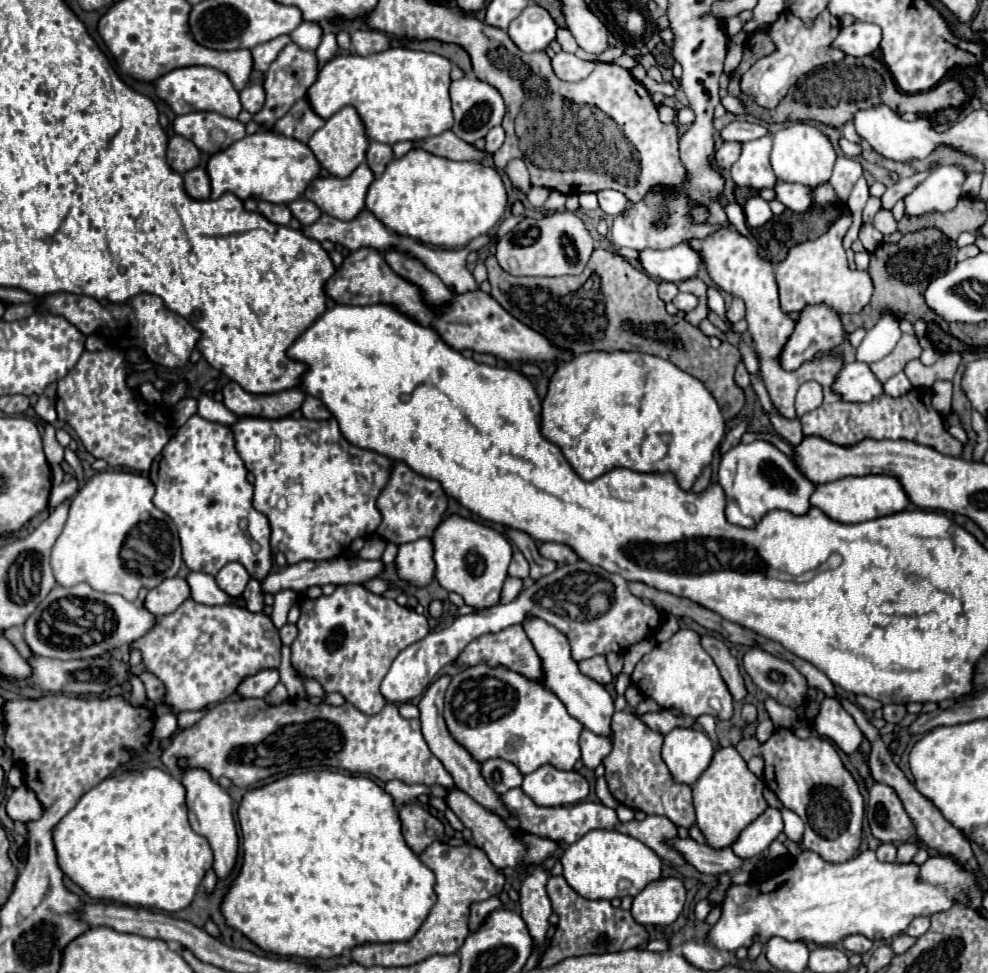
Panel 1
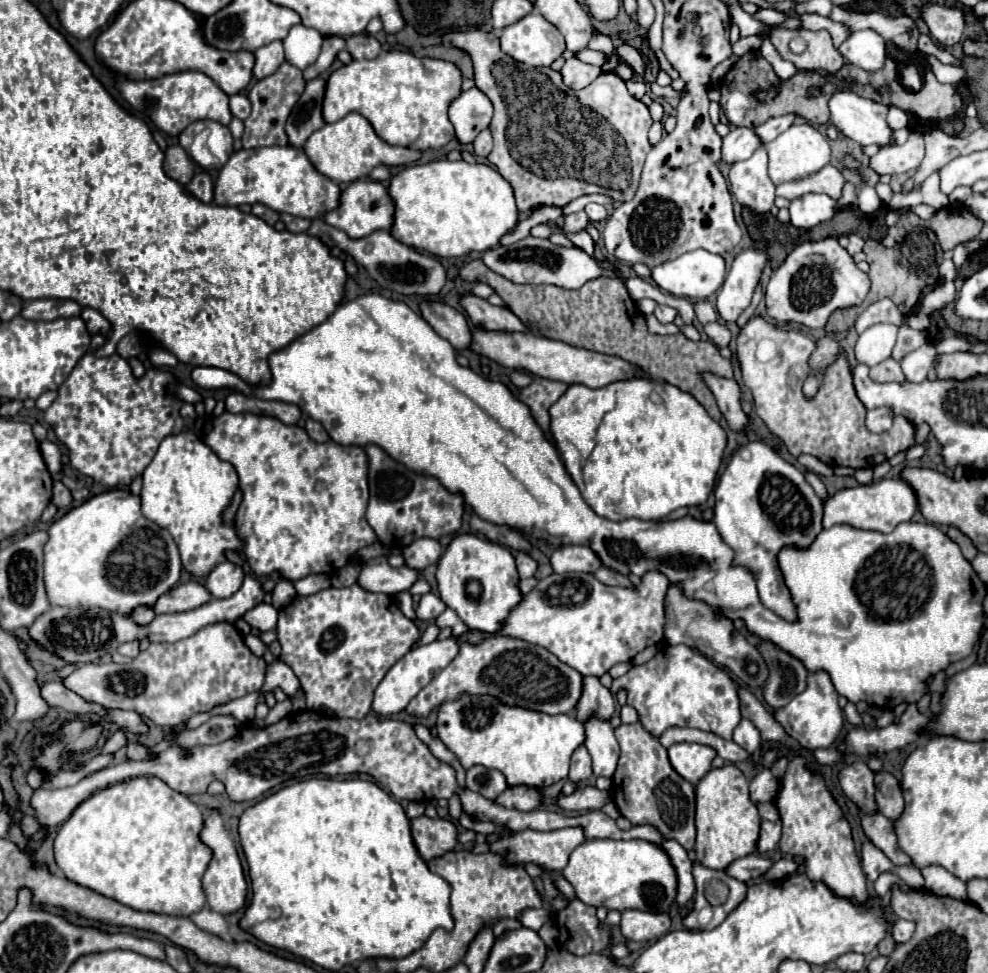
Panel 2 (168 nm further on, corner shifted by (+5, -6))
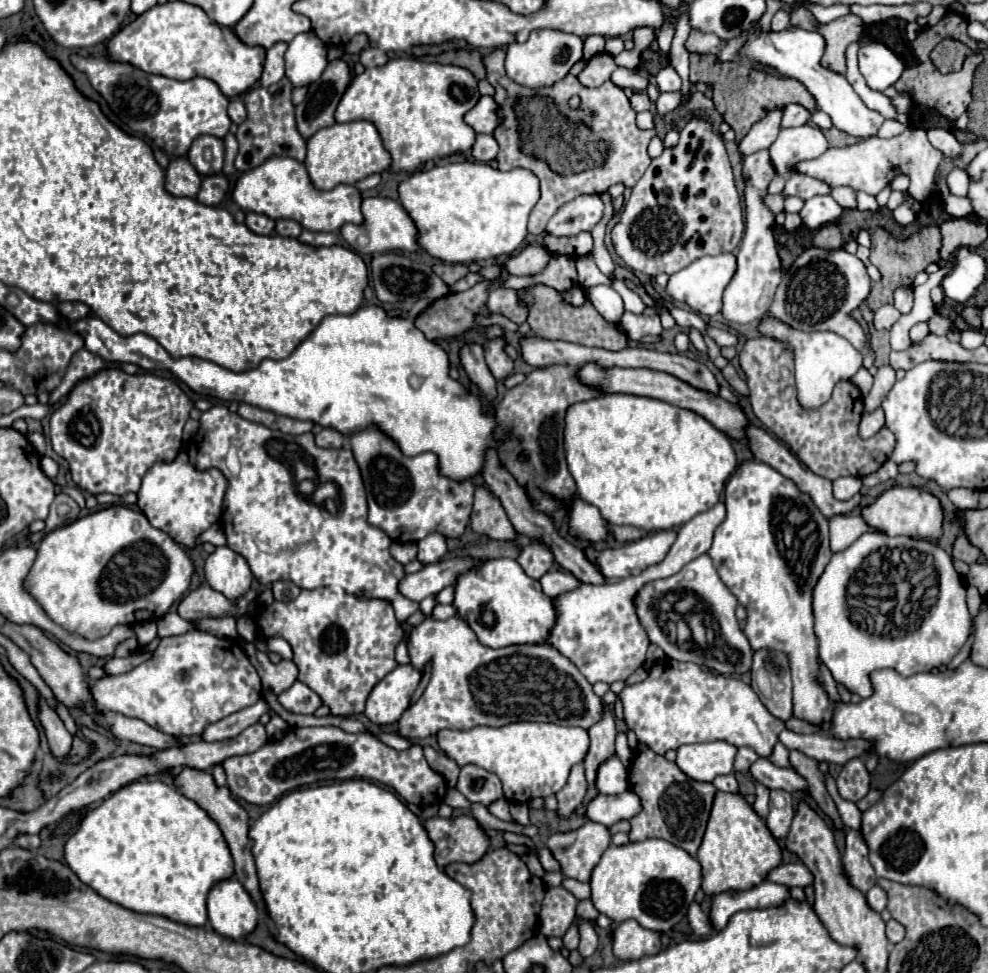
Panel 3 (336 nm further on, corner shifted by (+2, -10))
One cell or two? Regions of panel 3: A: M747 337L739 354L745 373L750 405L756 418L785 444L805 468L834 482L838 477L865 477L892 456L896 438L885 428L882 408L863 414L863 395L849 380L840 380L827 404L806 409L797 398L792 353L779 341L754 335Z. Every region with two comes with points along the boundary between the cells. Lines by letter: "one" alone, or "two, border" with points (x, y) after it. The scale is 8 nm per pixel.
A: two, border (862, 413), (857, 424), (857, 432), (861, 438), (868, 438), (880, 428), (884, 428)

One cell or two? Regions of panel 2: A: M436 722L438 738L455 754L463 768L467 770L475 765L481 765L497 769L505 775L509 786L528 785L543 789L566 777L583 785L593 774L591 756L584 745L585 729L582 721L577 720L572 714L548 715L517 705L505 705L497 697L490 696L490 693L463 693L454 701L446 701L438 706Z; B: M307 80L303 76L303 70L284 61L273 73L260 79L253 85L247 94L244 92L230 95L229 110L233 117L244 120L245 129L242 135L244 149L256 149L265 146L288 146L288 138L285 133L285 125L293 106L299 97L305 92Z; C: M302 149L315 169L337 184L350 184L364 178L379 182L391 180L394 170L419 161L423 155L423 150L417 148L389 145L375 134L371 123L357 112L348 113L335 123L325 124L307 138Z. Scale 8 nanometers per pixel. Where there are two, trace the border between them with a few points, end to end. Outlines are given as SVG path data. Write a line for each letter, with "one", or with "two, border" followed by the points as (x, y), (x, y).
A: two, border (583, 745), (581, 744), (569, 759), (568, 777)
B: two, border (246, 94), (245, 96), (251, 108), (249, 114), (243, 119)
C: two, border (393, 170), (388, 164), (378, 164), (370, 171), (367, 175), (368, 177)

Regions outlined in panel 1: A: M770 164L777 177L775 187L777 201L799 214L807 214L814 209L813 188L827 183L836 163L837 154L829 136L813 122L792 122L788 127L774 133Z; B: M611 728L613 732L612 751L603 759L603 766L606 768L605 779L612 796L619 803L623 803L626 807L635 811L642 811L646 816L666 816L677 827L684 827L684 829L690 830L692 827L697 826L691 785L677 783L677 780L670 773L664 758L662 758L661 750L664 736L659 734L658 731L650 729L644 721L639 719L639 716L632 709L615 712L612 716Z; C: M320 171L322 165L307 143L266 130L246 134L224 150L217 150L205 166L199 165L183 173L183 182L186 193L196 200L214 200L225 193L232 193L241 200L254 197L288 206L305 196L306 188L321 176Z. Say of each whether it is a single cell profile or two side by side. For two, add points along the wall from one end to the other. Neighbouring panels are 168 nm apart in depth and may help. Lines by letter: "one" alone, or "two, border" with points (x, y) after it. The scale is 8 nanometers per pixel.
A: two, border (777, 180), (808, 184), (813, 187)
B: one
C: two, border (205, 166), (204, 168), (210, 181), (211, 197)

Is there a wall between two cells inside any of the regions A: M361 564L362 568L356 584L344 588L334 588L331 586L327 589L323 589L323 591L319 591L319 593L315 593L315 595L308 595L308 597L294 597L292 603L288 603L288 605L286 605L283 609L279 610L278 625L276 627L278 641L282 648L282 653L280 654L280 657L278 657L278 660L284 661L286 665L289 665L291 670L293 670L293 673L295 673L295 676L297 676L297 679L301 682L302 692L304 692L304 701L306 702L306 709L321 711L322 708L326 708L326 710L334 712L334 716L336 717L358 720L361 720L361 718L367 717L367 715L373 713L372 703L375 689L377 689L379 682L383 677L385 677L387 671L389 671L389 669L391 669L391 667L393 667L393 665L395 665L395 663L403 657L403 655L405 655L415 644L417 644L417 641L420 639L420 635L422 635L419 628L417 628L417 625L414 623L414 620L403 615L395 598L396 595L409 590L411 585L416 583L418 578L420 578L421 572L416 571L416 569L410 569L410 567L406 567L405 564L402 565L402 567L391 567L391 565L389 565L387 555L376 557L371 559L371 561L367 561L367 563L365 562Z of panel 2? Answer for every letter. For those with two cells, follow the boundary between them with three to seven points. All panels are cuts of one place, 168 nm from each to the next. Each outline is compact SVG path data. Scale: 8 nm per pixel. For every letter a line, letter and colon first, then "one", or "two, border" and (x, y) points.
A: two, border (355, 584), (364, 589), (373, 592), (384, 592), (394, 597)

